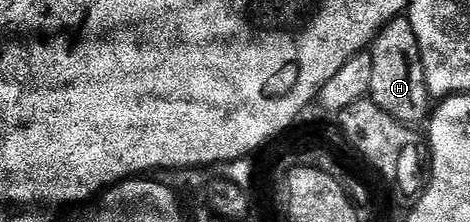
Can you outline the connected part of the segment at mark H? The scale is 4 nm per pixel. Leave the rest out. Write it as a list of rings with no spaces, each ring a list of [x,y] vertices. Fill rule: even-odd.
[[[397,17],[383,27],[380,34],[375,37],[369,53],[373,60],[370,101],[375,102],[385,112],[389,112],[399,122],[426,123],[433,113],[433,99],[421,56],[421,44],[417,40],[417,32],[413,32],[410,17]]]

